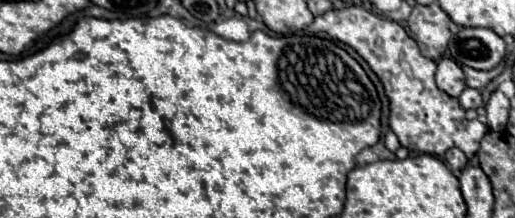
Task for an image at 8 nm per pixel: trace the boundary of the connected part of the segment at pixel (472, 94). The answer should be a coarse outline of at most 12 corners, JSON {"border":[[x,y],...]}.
{"border":[[465,88],[459,104],[465,110],[483,106],[479,90]]}

